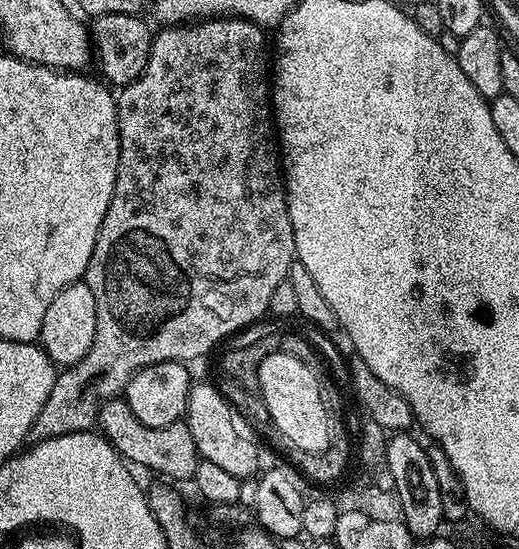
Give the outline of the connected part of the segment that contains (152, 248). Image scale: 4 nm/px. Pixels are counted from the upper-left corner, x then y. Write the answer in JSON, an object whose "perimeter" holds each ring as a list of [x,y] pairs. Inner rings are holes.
{"perimeter":[[[218,16],[207,20],[197,20],[186,24],[177,24],[175,26],[164,26],[159,29],[152,38],[150,46],[150,58],[146,62],[146,70],[142,70],[142,74],[134,82],[123,85],[119,89],[118,99],[116,101],[116,121],[118,122],[118,134],[120,135],[120,153],[118,154],[118,174],[114,182],[114,194],[110,198],[110,206],[106,210],[106,218],[102,218],[102,226],[98,230],[98,238],[94,242],[94,254],[90,254],[90,262],[88,263],[88,271],[86,273],[86,283],[90,286],[90,294],[94,294],[94,310],[96,311],[96,329],[94,330],[94,342],[90,346],[90,350],[86,354],[86,358],[82,358],[74,366],[68,366],[57,375],[54,382],[54,390],[50,390],[50,398],[46,398],[45,404],[42,406],[42,411],[38,413],[38,418],[34,418],[34,426],[28,431],[28,440],[35,442],[38,440],[49,440],[50,438],[58,438],[62,434],[74,434],[75,432],[89,431],[97,423],[100,415],[100,406],[105,400],[115,400],[123,393],[124,387],[130,382],[130,378],[138,370],[142,370],[151,364],[158,362],[189,362],[188,360],[196,360],[199,356],[204,356],[219,340],[224,340],[227,336],[235,334],[239,328],[244,328],[247,324],[252,324],[261,315],[262,317],[268,311],[268,303],[270,302],[270,294],[274,294],[274,289],[278,286],[278,282],[282,282],[288,278],[290,266],[296,260],[296,243],[294,242],[294,230],[290,222],[290,214],[288,213],[288,197],[286,195],[286,180],[282,175],[282,160],[278,155],[278,136],[274,131],[274,108],[270,103],[270,48],[264,45],[265,29],[261,25],[243,20],[237,16]]]}

